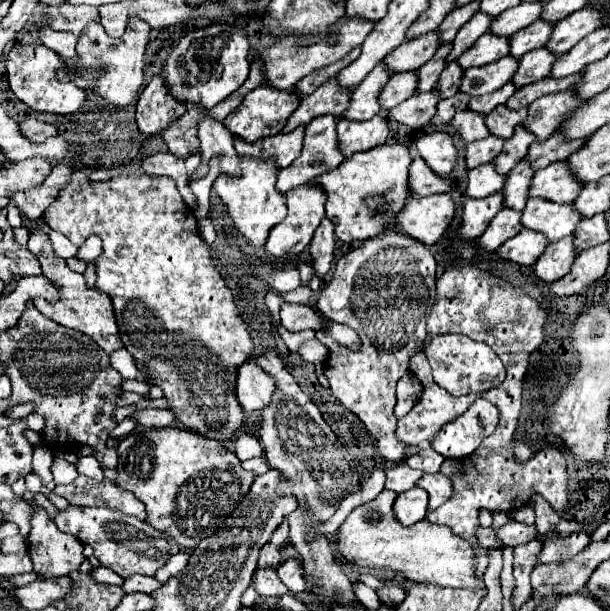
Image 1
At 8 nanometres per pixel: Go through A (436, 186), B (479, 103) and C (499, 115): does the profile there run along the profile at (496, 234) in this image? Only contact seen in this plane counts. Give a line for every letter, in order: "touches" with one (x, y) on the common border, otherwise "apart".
A: apart
B: apart
C: apart

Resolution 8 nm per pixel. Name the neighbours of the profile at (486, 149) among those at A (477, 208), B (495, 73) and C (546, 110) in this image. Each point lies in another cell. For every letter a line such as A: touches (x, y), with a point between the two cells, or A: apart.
A: apart
B: apart
C: apart

